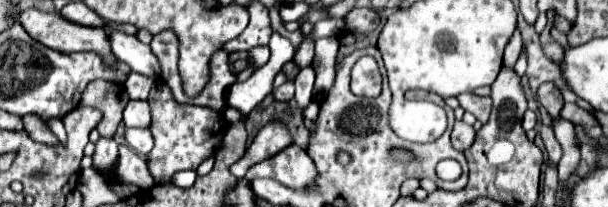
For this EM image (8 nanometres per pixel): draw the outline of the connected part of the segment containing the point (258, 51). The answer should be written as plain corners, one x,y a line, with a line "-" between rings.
256,46
256,48
252,48
248,54
250,54
250,64
248,64
246,70
242,70
242,72
238,74
238,82
246,80
258,66
264,66
264,64
268,62
268,58
270,58
268,46

